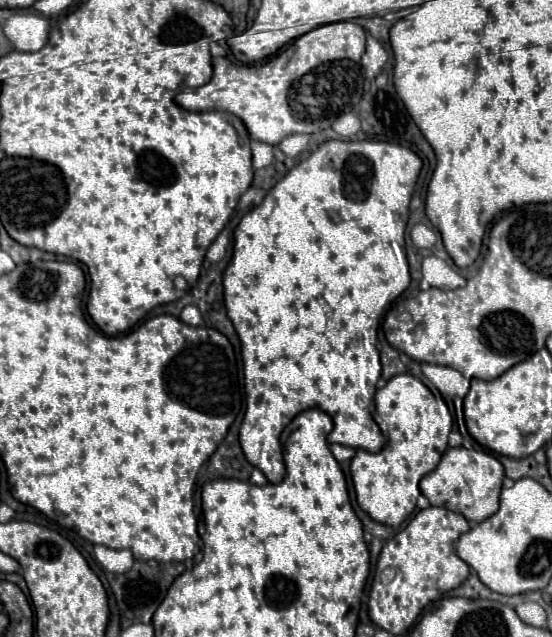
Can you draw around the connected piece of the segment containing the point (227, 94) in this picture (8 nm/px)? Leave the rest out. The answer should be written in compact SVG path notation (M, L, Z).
M328 23L298 37L280 55L264 63L236 65L226 57L216 57L212 79L198 89L178 93L174 101L188 111L230 111L242 119L250 139L276 145L294 133L326 129L336 117L358 105L364 87L360 65L364 45L366 35L358 23Z

